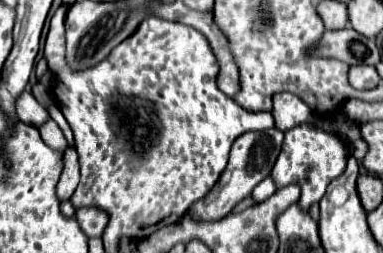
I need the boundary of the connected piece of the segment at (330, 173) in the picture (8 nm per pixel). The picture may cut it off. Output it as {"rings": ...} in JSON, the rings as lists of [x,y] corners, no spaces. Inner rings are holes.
{"rings":[[[302,124],[284,134],[284,146],[272,168],[272,178],[278,188],[298,182],[302,186],[302,196],[300,196],[298,204],[308,210],[312,202],[320,202],[320,198],[326,192],[326,186],[344,172],[348,156],[350,156],[348,148],[344,146],[344,142],[340,138],[326,134],[320,128]]]}

